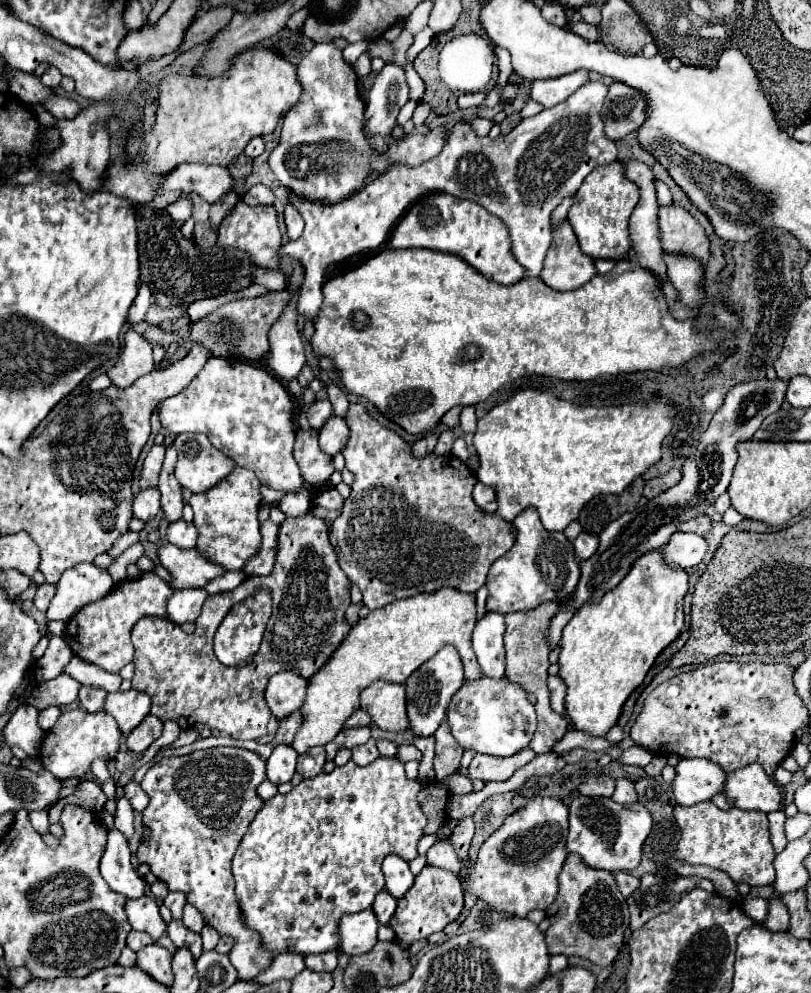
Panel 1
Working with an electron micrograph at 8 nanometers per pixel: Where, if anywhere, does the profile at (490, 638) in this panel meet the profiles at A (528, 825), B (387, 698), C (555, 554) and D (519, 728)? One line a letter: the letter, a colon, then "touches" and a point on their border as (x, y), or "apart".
A: apart
B: apart
C: touches (496, 612)
D: touches (491, 677)

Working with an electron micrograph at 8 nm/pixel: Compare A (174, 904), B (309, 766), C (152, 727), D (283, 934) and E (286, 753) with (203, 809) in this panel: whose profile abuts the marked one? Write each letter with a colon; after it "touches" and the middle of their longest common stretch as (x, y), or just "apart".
A: touches (180, 893)
B: apart
C: apart
D: touches (234, 888)
E: touches (265, 769)

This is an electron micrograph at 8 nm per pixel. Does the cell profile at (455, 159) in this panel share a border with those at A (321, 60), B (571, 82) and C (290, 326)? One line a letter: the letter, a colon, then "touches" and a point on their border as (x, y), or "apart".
A: touches (406, 165)
B: touches (567, 97)
C: touches (298, 289)

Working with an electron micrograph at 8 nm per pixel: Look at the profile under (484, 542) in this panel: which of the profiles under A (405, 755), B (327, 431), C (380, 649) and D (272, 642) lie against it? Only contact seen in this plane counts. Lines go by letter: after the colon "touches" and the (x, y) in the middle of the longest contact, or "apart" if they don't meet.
A: apart
B: touches (349, 434)
C: touches (424, 592)
D: touches (337, 557)

